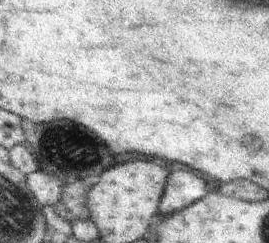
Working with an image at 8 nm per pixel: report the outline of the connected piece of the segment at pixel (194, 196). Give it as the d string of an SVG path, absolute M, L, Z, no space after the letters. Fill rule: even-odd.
M171 171L168 179L157 209L157 218L195 203L209 191L205 181L191 171Z

